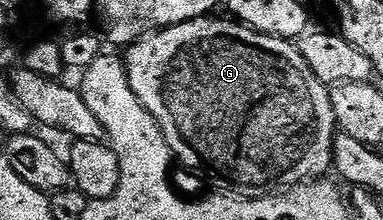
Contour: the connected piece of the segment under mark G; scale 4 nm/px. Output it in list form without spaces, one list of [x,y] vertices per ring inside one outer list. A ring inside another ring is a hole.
[[[218,16],[197,17],[191,21],[170,25],[167,29],[148,33],[141,41],[135,41],[125,50],[126,74],[132,91],[136,91],[136,99],[144,103],[146,110],[154,116],[156,123],[162,128],[162,134],[171,154],[177,160],[179,157],[188,168],[195,169],[198,173],[206,172],[214,177],[223,177],[224,180],[231,181],[242,189],[254,189],[250,191],[257,191],[262,195],[274,195],[279,191],[292,189],[295,185],[325,178],[334,164],[334,138],[339,132],[338,121],[332,111],[329,88],[314,74],[312,67],[306,62],[304,55],[300,55],[293,40],[273,37],[250,29],[247,25],[241,25],[239,21]]]

